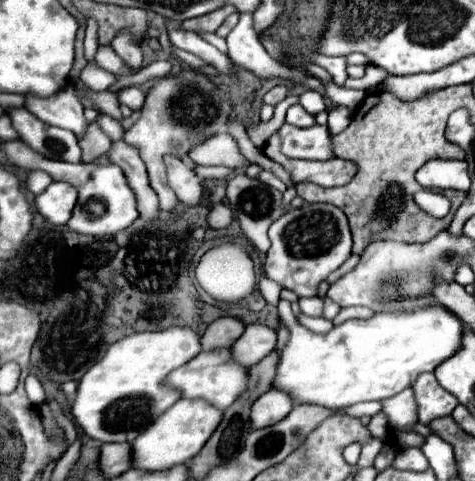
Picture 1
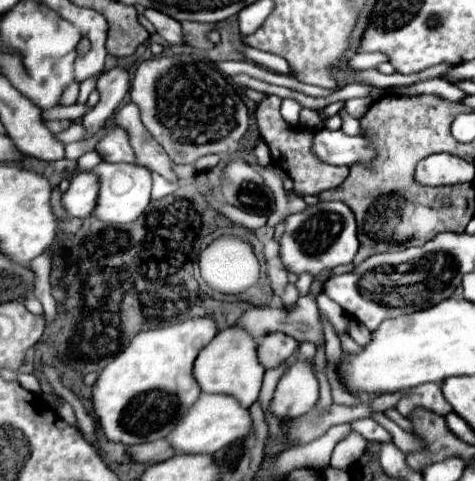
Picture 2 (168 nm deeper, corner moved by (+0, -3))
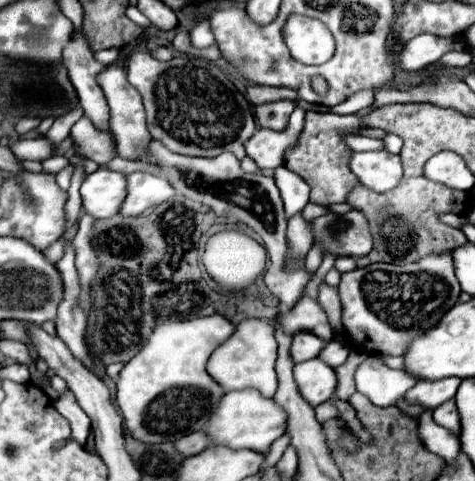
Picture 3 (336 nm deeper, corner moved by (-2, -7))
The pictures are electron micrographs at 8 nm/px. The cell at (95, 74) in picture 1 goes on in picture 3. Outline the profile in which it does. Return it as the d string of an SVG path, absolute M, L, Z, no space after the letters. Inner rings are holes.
M81 117L71 127L69 137L73 141L73 149L79 155L83 155L99 165L103 165L115 157L115 147L113 147L111 137L107 133L97 131L87 117Z

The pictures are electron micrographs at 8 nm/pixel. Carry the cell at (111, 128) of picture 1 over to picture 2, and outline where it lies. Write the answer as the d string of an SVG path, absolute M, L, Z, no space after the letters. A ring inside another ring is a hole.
M73 123L67 131L63 131L63 133L59 133L57 137L67 145L67 143L73 143L73 141L79 141L79 139L83 139L87 135L87 131L85 131L85 127L81 125L81 123Z

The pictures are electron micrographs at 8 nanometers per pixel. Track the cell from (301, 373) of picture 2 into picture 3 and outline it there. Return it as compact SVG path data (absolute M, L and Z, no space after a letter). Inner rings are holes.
M309 359L309 361L297 363L295 365L295 381L301 389L301 395L313 407L327 401L337 389L335 369L329 367L321 359Z

